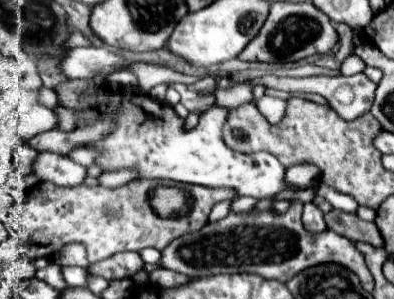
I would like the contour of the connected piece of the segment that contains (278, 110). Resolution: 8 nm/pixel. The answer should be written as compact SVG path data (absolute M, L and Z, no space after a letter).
M265 95L257 101L257 109L263 113L265 119L269 119L269 123L279 123L285 115L285 101Z

